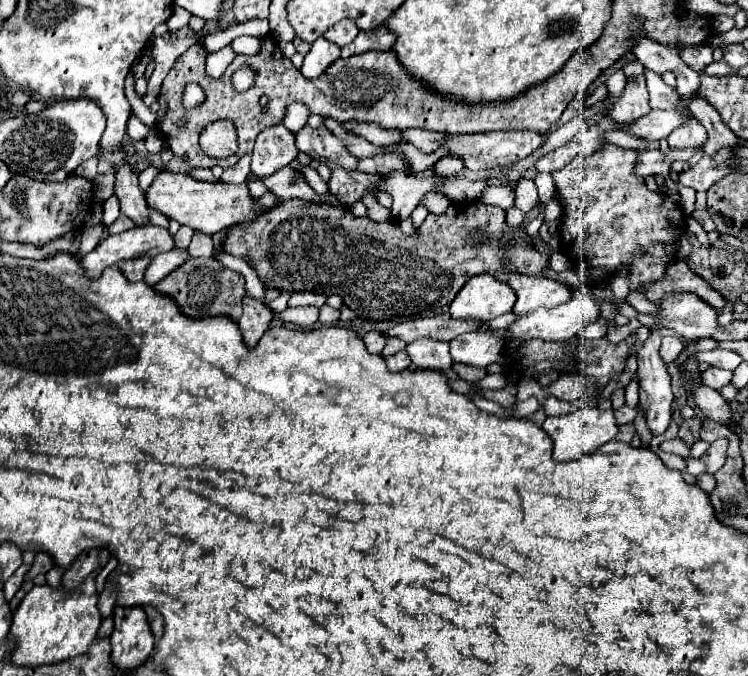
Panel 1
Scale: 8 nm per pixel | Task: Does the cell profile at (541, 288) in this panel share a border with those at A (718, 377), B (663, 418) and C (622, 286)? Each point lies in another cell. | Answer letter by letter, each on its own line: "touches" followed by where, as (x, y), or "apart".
A: apart
B: apart
C: apart

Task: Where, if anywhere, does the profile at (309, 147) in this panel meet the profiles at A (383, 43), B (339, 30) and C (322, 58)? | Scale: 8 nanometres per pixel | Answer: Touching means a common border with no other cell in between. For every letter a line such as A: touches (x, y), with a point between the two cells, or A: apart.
A: apart
B: apart
C: apart

